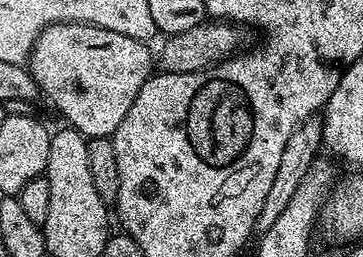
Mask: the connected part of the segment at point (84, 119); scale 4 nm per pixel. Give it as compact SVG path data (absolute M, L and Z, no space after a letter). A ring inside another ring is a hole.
M56 22L54 26L48 26L48 28L38 36L37 43L33 46L33 53L29 55L27 69L29 73L33 75L33 80L37 83L38 91L40 91L42 95L46 94L46 96L53 101L54 108L69 121L66 123L68 123L72 129L84 134L86 139L108 138L116 132L119 128L119 124L123 124L123 116L127 116L127 111L131 109L131 104L135 104L135 96L139 96L139 88L143 88L145 81L154 73L155 54L154 51L149 51L147 47L148 45L146 45L145 42L135 40L131 36L119 36L117 30L99 28L98 26L87 24L86 22Z

